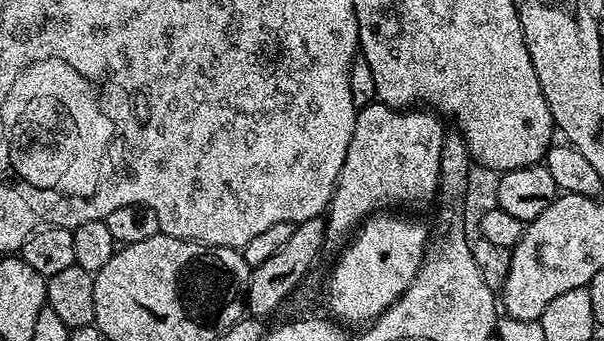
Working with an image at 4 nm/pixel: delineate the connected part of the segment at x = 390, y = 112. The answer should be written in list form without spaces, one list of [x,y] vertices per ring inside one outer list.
[[[376,100],[360,107],[355,132],[351,132],[351,144],[347,144],[347,156],[343,159],[343,168],[339,168],[333,199],[329,202],[325,218],[326,239],[330,243],[344,243],[366,218],[390,208],[413,206],[433,198],[438,193],[440,148],[446,131],[446,123],[428,108],[398,108]]]

